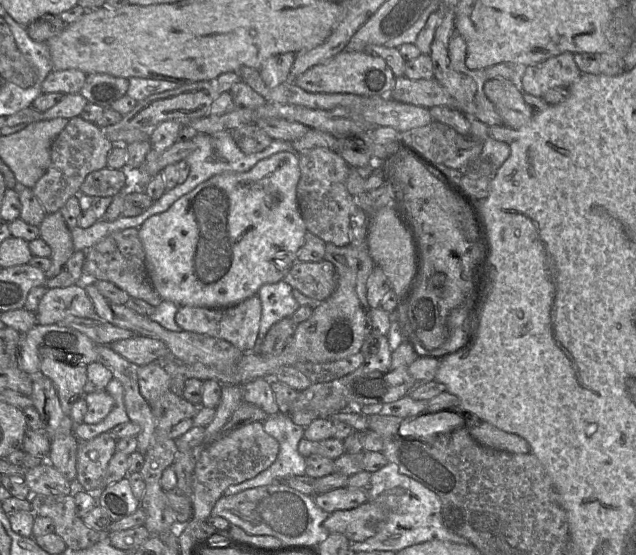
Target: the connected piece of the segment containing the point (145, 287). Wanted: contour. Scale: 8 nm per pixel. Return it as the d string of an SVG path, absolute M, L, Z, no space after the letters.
M137 228L113 232L86 251L85 279L105 280L126 291L131 298L140 299L156 307L163 301L154 289L145 265L145 252Z

